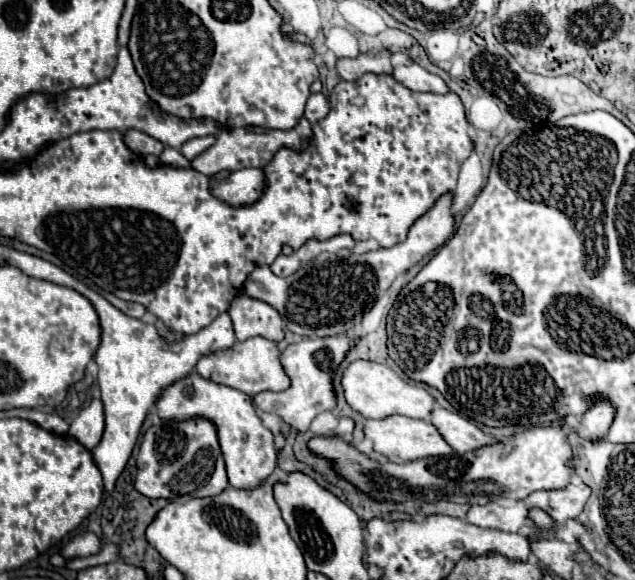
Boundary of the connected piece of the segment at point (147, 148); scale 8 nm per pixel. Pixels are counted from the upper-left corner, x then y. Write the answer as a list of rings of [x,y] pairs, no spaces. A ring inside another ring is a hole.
[[[128,130],[124,134],[124,142],[138,156],[146,156],[146,154],[156,154],[158,156],[164,150],[162,142],[154,140],[152,136],[148,136],[148,134],[140,132],[140,130]]]

